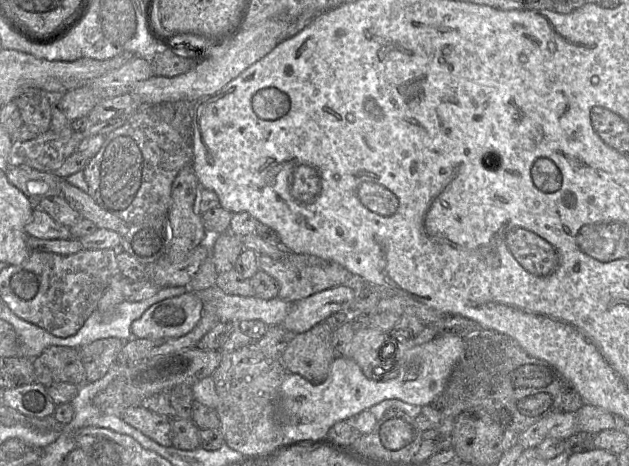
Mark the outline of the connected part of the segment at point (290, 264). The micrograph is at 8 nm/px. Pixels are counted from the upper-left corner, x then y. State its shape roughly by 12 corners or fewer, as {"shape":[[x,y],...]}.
{"shape":[[290,251],[258,255],[278,297],[294,303],[356,276],[335,262]]}

